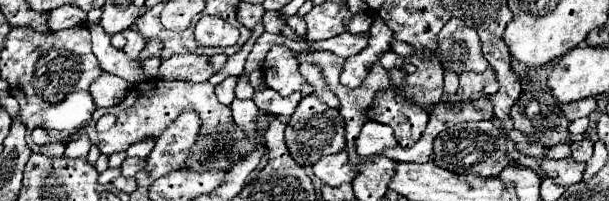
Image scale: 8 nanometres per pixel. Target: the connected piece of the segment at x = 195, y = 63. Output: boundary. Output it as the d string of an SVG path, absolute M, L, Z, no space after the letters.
M185 53L173 55L167 61L161 63L159 67L159 77L161 79L193 81L207 81L211 77L211 69L207 67L207 57L195 55L195 53Z

